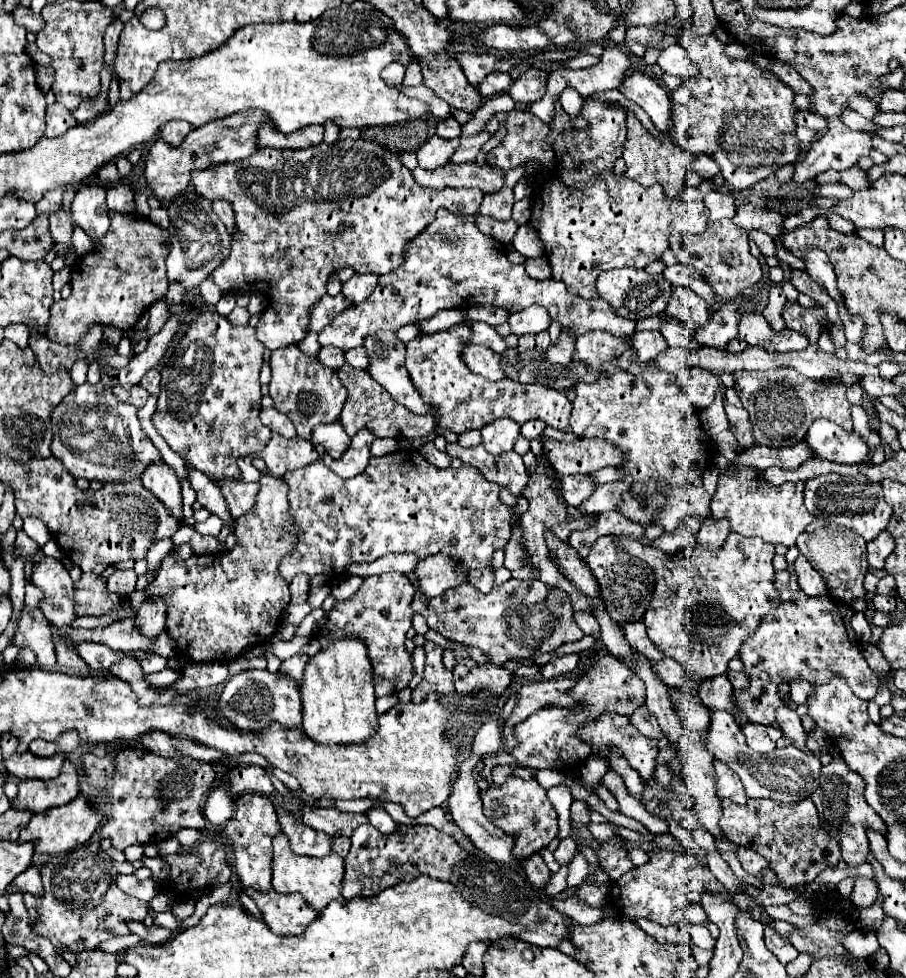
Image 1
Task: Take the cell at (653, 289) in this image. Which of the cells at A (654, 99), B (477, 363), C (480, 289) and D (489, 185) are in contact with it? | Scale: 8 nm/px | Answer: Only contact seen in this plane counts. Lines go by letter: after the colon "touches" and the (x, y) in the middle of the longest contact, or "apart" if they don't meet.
A: apart
B: apart
C: touches (616, 311)
D: apart

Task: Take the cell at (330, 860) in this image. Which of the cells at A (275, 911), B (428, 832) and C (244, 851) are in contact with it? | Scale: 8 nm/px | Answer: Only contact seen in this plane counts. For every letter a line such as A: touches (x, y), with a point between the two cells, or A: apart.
A: touches (290, 893)
B: touches (341, 880)
C: touches (271, 859)

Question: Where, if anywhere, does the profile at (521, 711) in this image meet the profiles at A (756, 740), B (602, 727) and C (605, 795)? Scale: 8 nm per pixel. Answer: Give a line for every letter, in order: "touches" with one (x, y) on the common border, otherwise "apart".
A: apart
B: apart
C: apart

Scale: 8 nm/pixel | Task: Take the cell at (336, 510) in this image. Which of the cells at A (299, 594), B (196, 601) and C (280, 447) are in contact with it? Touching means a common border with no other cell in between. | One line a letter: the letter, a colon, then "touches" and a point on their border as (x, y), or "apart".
A: touches (298, 573)
B: touches (281, 560)
C: touches (300, 467)

